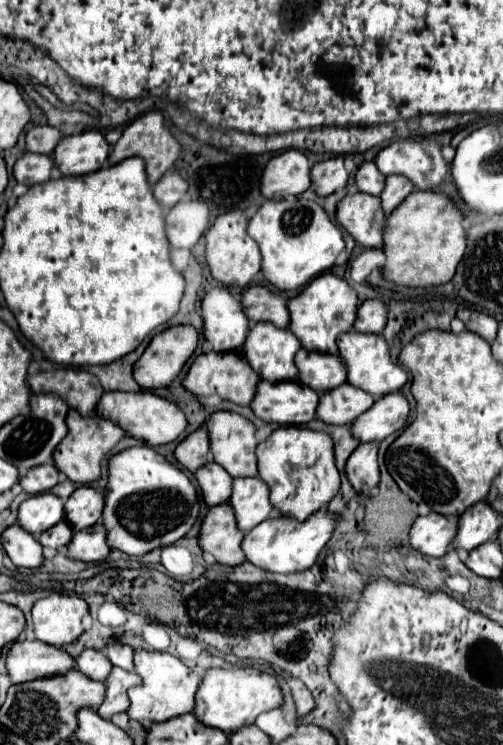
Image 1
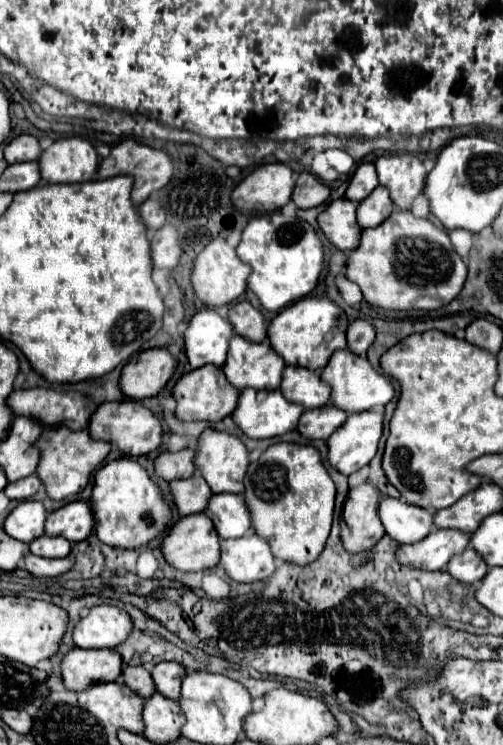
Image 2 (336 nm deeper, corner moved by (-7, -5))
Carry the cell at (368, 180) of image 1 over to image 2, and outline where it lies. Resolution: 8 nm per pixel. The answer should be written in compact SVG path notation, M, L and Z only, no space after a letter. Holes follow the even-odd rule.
M363 163L355 169L345 197L351 199L353 203L361 203L365 197L371 195L371 191L377 185L379 185L379 181L377 181L377 173L375 173L375 165L373 163Z

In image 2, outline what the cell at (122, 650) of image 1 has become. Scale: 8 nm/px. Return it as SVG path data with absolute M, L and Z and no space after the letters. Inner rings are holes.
M161 661L151 669L151 677L155 681L155 689L169 697L169 699L179 699L179 685L181 685L181 675L185 667L181 667L175 661Z

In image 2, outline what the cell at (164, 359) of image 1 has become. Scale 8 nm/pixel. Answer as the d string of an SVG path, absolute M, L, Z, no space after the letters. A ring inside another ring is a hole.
M167 347L141 351L133 357L121 373L119 387L131 399L155 397L177 369L177 359Z

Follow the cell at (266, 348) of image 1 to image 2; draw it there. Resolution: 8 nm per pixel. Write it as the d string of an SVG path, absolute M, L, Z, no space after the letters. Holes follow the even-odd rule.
M233 335L229 341L229 353L227 353L227 361L223 365L223 371L229 379L229 383L233 387L237 387L239 391L245 387L251 389L279 389L281 385L281 377L283 377L283 369L285 369L285 361L275 353L275 349L271 345L265 343L253 343L245 337Z

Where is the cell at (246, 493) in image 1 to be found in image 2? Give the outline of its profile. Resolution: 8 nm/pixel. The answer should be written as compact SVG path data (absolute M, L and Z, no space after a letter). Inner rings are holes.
M217 493L211 497L205 511L221 539L243 537L251 529L251 511L247 509L243 495Z

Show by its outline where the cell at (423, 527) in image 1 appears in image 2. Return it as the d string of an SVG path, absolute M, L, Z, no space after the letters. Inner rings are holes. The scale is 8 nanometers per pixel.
M383 497L379 503L379 517L385 533L401 545L413 545L427 537L433 529L433 513L423 507L409 505L401 499Z

